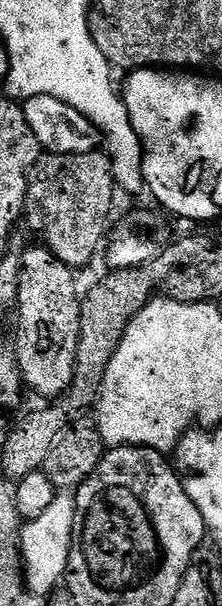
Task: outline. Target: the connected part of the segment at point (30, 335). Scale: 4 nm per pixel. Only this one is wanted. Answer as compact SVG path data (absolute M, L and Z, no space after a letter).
M38 243L35 246L35 249L27 248L22 254L16 304L16 356L25 388L45 399L57 399L70 390L78 362L82 297L74 282L75 270L60 263L60 259L56 259L56 255L52 255L45 245Z

